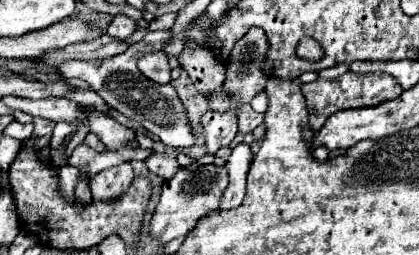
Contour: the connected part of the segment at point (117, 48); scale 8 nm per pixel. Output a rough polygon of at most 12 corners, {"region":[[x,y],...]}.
{"region":[[104,34],[48,52],[40,60],[56,66],[64,60],[102,60],[128,50]]}

